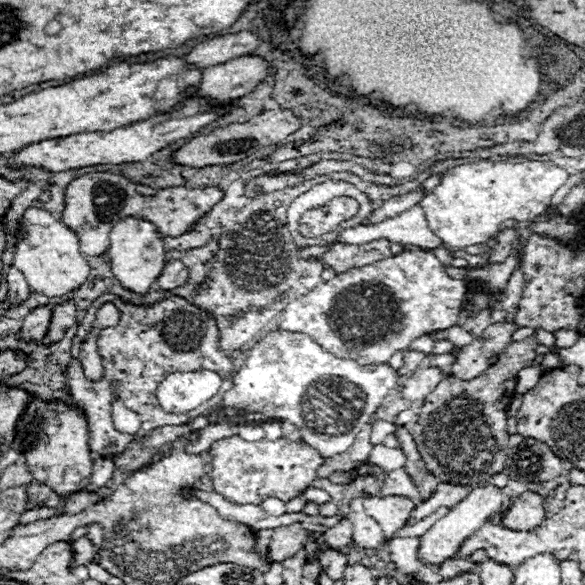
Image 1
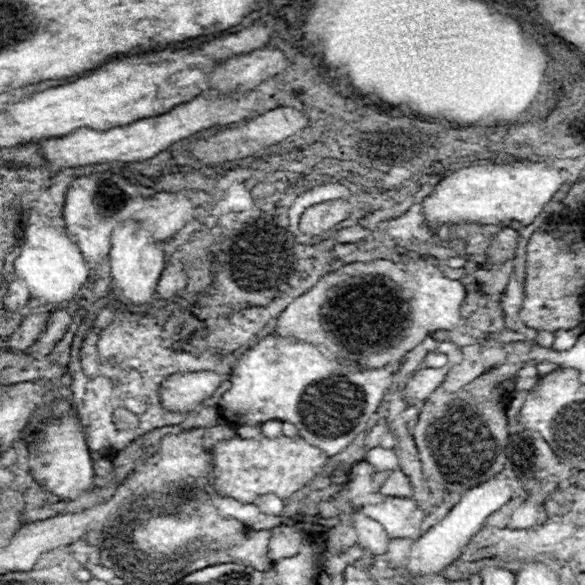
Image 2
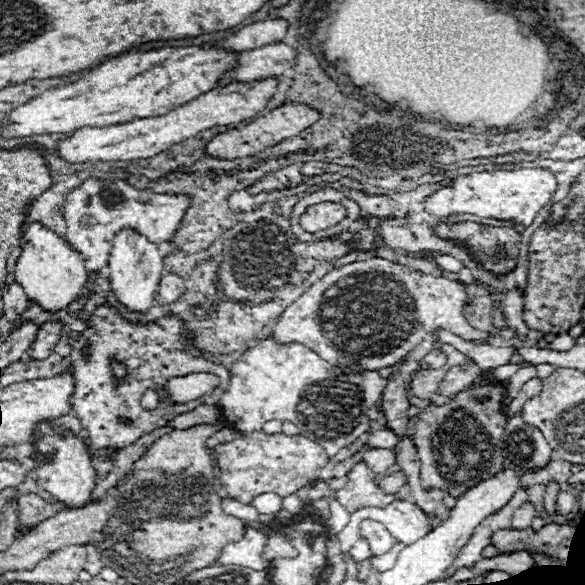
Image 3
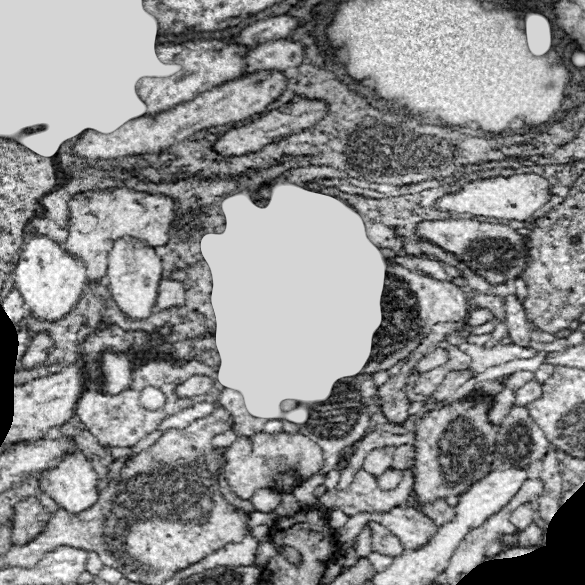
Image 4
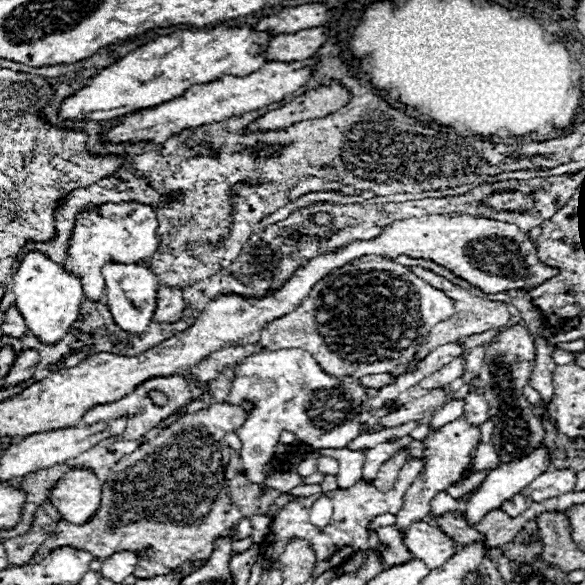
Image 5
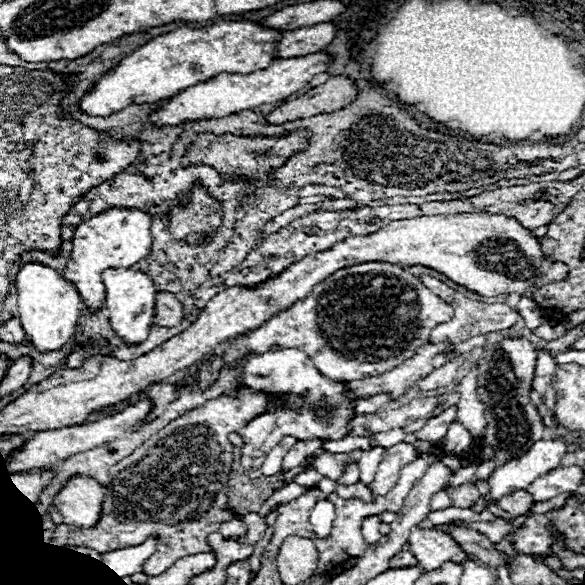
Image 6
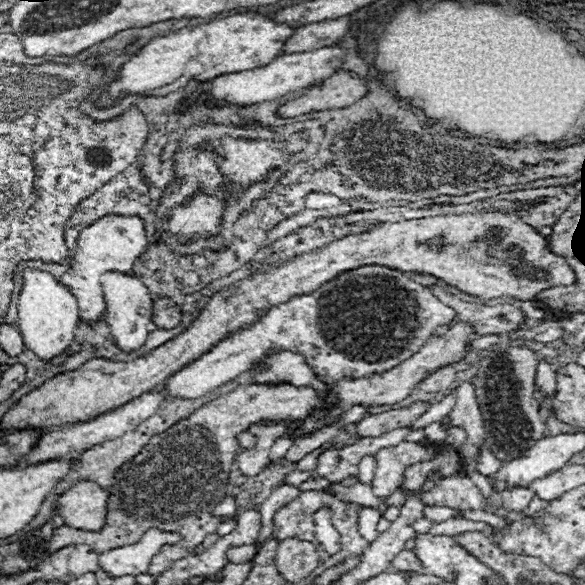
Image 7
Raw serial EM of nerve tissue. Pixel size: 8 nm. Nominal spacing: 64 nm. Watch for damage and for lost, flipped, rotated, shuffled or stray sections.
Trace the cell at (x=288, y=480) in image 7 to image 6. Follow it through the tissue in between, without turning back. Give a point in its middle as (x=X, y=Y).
(x=309, y=478)

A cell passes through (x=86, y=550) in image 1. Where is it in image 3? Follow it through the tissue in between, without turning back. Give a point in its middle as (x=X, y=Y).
(x=62, y=567)

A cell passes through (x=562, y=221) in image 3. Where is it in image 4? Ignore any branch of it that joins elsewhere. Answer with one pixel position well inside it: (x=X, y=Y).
(x=572, y=249)

